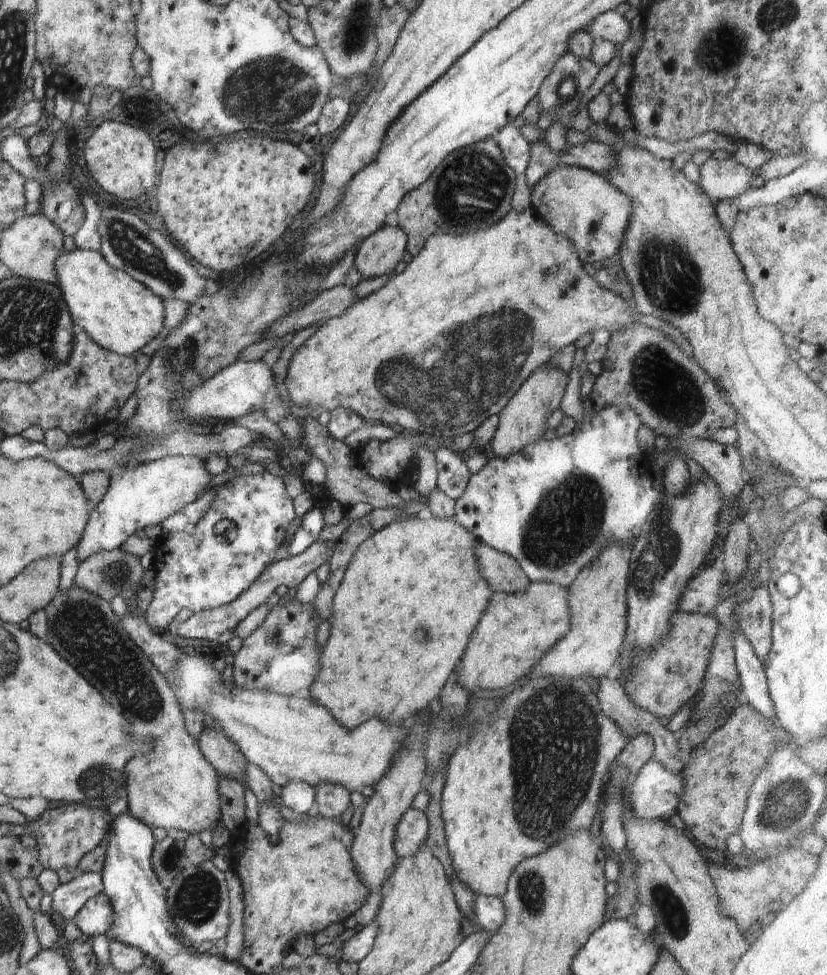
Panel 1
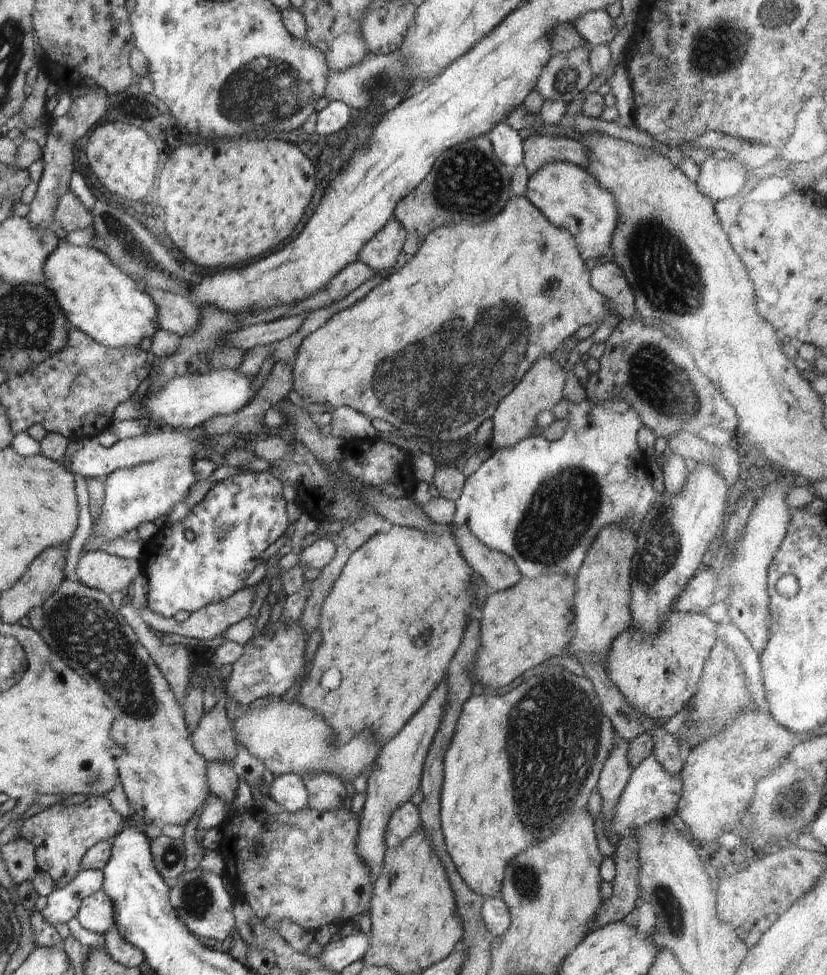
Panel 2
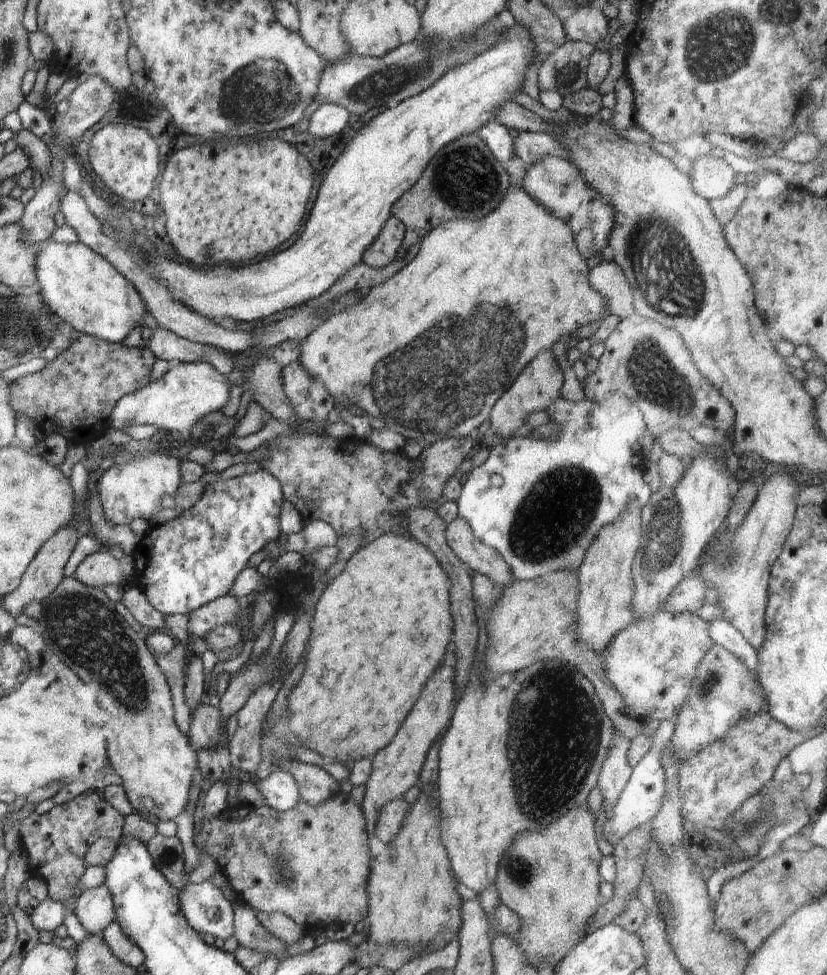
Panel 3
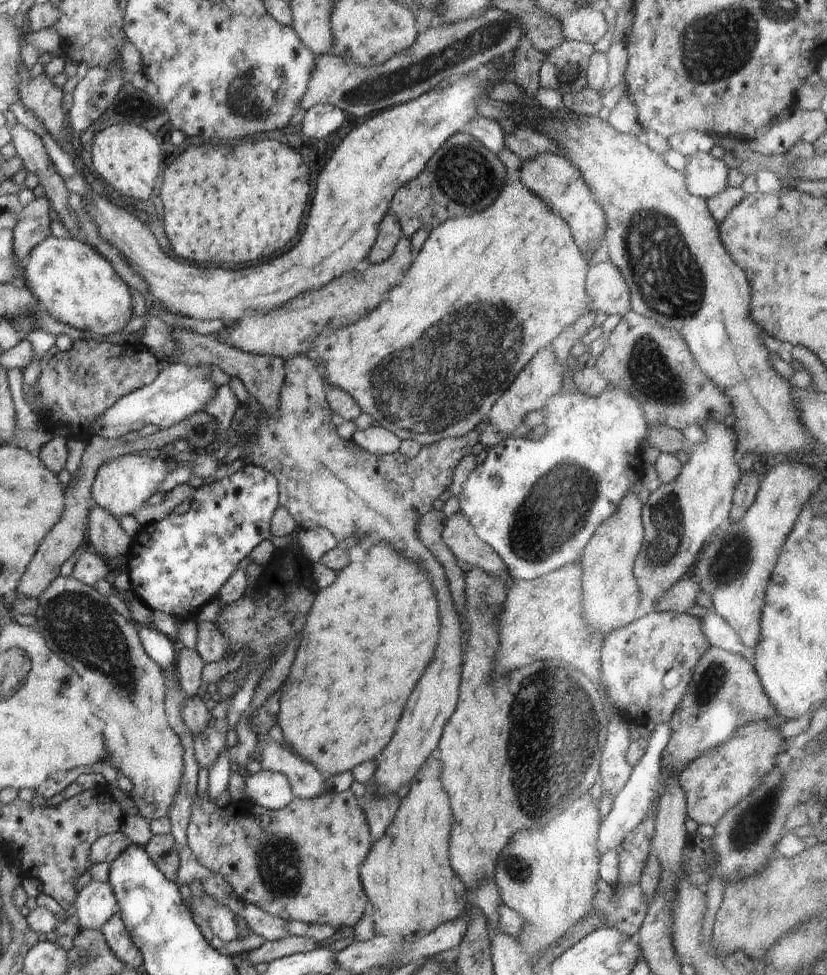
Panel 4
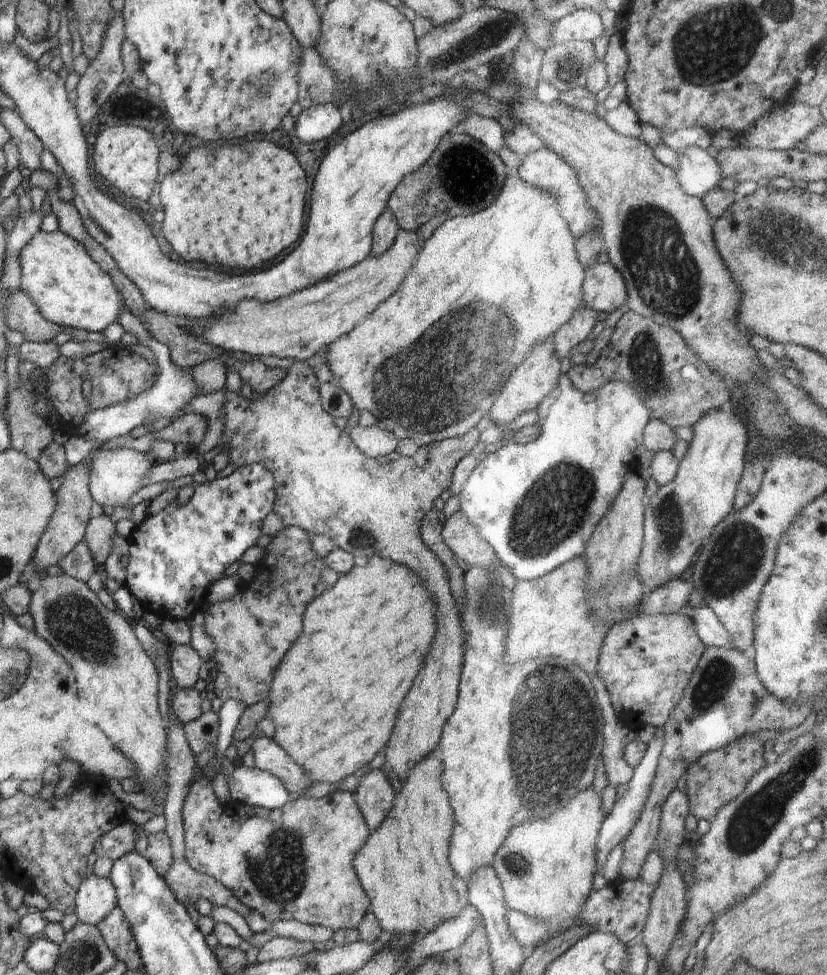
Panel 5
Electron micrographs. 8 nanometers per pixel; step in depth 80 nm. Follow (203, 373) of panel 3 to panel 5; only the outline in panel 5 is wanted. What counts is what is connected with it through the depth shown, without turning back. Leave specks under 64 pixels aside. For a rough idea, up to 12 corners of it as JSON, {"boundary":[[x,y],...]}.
{"boundary":[[121,304],[127,339],[152,349],[161,375],[126,404],[85,414],[77,434],[111,442],[136,426],[173,417],[197,383]]}

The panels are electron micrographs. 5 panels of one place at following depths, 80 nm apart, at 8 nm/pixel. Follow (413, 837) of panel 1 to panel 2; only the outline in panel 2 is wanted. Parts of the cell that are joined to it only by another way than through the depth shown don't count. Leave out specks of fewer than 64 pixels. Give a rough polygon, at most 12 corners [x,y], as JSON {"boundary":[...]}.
{"boundary":[[408,801],[390,815],[385,846],[398,848],[422,829],[419,808]]}

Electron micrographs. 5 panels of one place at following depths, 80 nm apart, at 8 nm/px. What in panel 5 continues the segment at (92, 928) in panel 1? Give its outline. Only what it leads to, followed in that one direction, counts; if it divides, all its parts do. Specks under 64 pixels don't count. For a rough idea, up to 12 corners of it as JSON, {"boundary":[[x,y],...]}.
{"boundary":[[93,872],[77,894],[80,923],[97,925],[117,905],[112,881]]}

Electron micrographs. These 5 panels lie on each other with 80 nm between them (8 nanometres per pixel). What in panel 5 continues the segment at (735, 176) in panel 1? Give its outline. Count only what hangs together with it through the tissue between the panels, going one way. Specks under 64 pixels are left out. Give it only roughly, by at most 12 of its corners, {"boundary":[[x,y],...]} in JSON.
{"boundary":[[706,149],[678,156],[675,177],[686,194],[702,198],[724,177]]}

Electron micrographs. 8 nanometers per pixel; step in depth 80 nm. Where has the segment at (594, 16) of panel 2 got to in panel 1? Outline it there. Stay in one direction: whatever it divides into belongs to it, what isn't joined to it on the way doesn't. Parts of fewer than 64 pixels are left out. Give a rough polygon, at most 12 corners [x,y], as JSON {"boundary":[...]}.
{"boundary":[[615,9],[598,16],[586,31],[624,44],[630,21]]}

